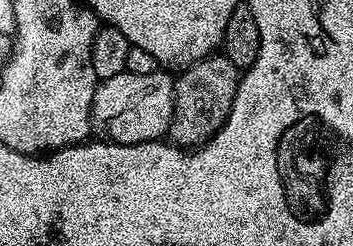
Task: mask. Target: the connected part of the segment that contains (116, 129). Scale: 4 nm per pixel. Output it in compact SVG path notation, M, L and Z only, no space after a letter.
M162 69L150 74L134 74L125 70L114 77L101 80L95 87L91 111L95 130L99 130L103 134L101 136L111 143L140 144L161 140L169 132L171 117L174 116L174 80L169 72Z

